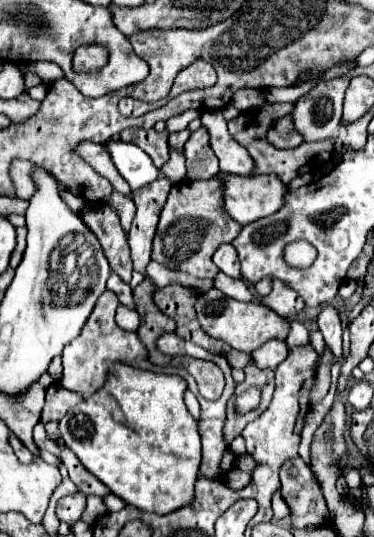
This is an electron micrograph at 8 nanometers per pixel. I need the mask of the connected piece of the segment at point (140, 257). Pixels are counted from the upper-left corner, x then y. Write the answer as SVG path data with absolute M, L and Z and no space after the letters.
M161 175L153 185L145 185L141 189L133 191L133 201L137 205L137 213L135 213L133 225L129 229L129 245L131 245L133 269L139 271L143 277L147 277L145 267L151 261L153 235L157 229L159 213L167 201L169 189L171 189L171 181Z

